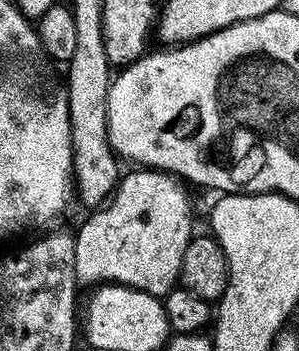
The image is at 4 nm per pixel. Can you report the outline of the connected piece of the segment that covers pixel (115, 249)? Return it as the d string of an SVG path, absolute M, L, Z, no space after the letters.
M131 170L131 174L121 175L108 204L95 209L91 213L94 215L76 230L76 276L82 284L117 284L165 296L175 289L184 248L188 248L195 233L190 198L186 195L187 187L165 170Z

